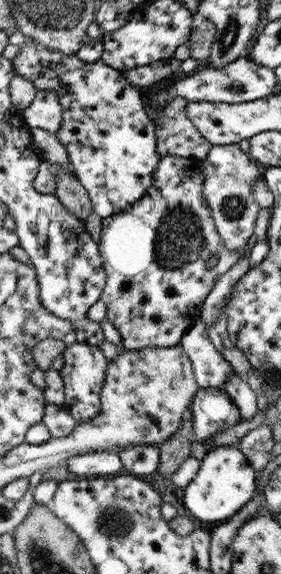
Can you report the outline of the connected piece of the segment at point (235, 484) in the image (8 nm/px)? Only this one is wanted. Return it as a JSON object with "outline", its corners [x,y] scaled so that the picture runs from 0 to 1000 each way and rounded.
{"outline":[[[822,775],[776,777],[722,798],[694,833],[651,850],[651,875],[712,909],[804,906],[900,868],[911,854],[907,831],[907,817],[858,784]]]}

